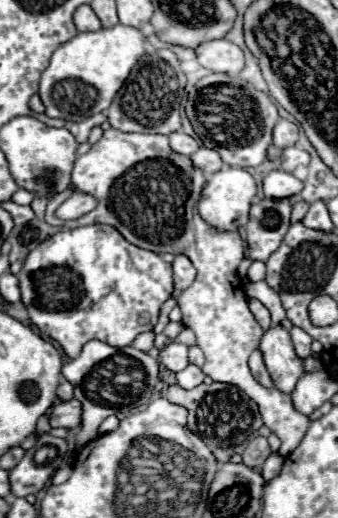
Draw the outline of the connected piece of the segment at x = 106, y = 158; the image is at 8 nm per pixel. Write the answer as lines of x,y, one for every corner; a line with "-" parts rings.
106,129
102,139
96,141
92,145
92,149
84,155
78,155
74,161
74,169
70,173
72,179
72,187
82,191
82,193
90,193
94,195
100,203
94,211
90,211
88,215
74,219
74,221
60,221
54,217
56,207
68,199
72,195
72,187
56,193
46,207
46,223
50,225
58,225
58,227
82,227
82,225
92,225
92,223
106,223
116,227
130,243
134,243
136,247
154,251
154,253
174,253
174,255
186,255
194,267
196,267
196,287
188,287
178,295
178,307
182,311
182,327
194,331
198,347
204,351
204,365
202,371
206,375
210,375
214,381
222,381
222,383
230,383
230,385
238,385
258,407
260,407
260,415
264,425
276,433
282,441
278,453
282,457
288,457
298,443
302,441
302,437
306,435
308,427
310,427
310,419
308,415
302,415
294,409
290,395
286,393
278,393
278,389
266,389
262,387
250,373
248,369
248,357
250,353
260,345
260,339
264,335
260,323
256,321
256,317
252,315
252,311
248,309
248,299
244,293
244,287
240,283
240,277
236,273
240,261
242,261
242,249
244,249
244,241
240,243
240,233
238,231
220,231
212,225
208,225
206,221
202,221
202,217
198,215
198,201
200,201
200,193
206,185
206,175
202,173
202,169
194,167
190,157
180,155
176,151
170,149
168,137
166,135
142,135
142,133
124,133
118,129

